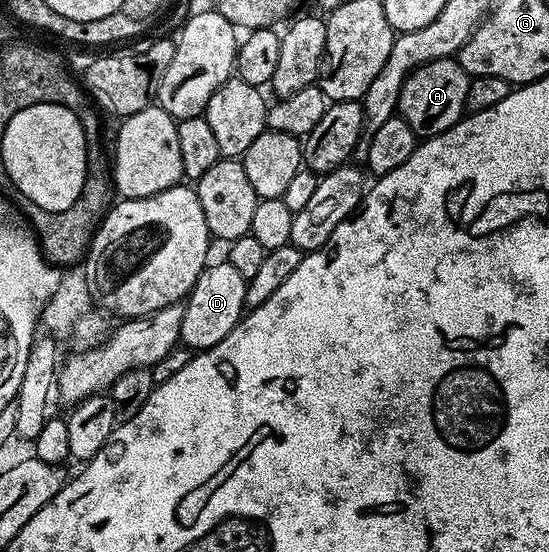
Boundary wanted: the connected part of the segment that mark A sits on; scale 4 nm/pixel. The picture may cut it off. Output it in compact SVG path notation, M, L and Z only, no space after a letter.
M442 57L439 61L417 67L407 76L401 87L398 116L403 117L409 127L413 127L416 137L435 137L456 125L464 116L470 82L471 77L459 65L458 60L450 57Z

